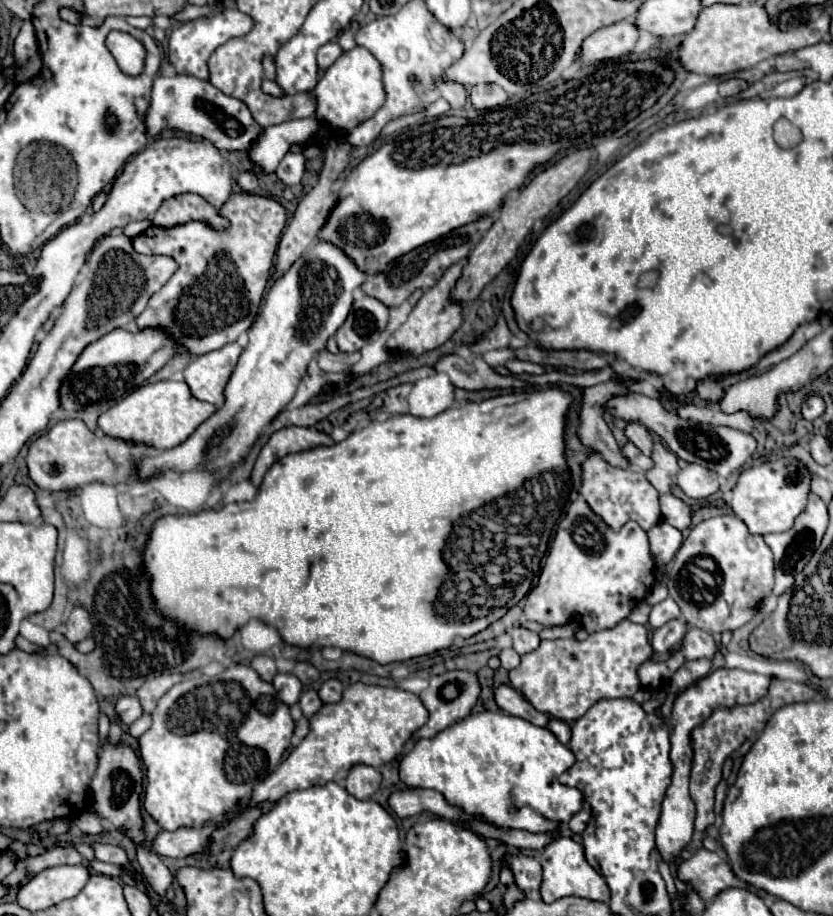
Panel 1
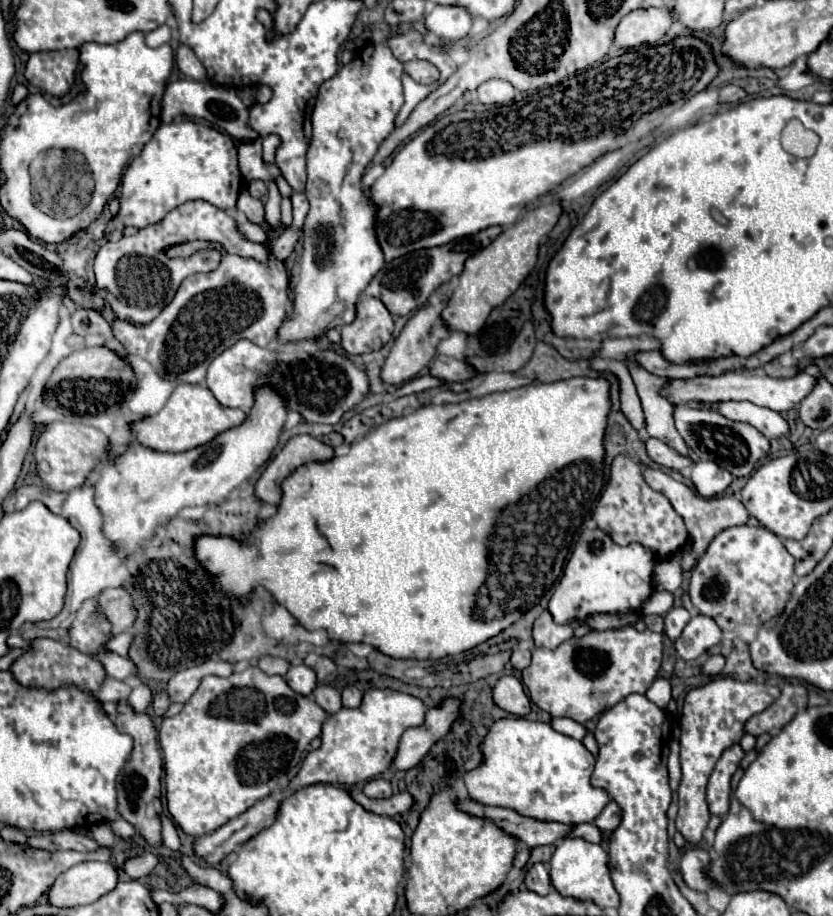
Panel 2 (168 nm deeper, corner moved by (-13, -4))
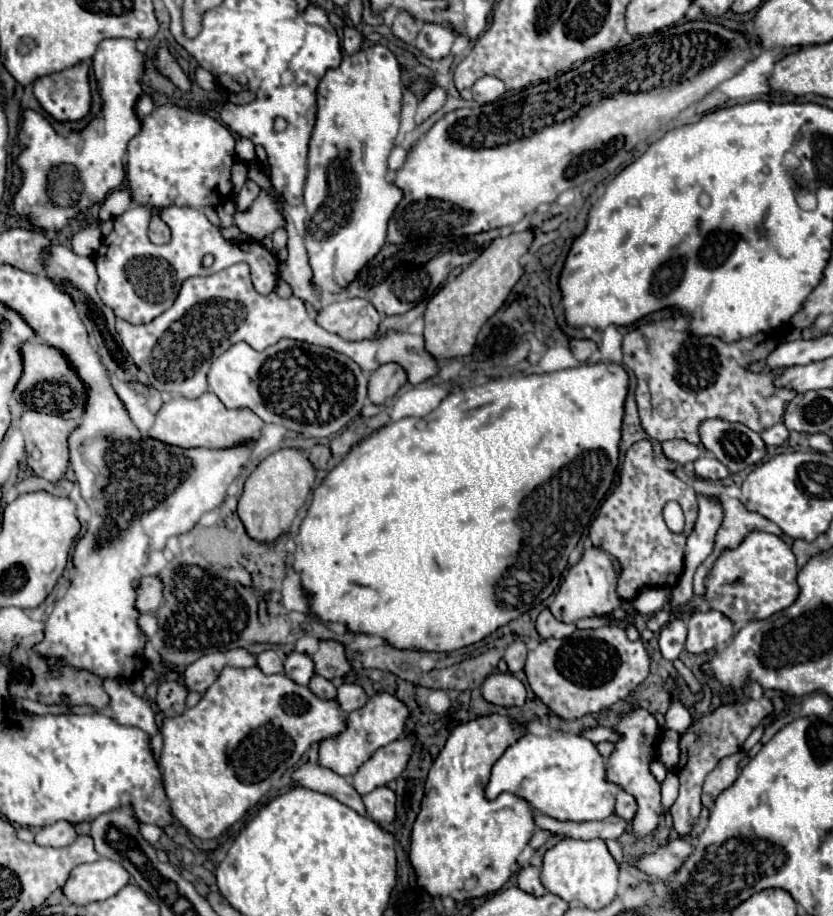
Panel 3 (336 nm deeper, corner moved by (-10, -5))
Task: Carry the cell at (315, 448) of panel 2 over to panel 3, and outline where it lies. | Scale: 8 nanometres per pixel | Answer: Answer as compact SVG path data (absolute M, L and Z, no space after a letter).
M283 448L269 454L245 480L245 492L239 498L239 518L243 520L247 534L259 542L279 538L295 520L297 510L305 506L311 486L315 482L315 466L299 448Z

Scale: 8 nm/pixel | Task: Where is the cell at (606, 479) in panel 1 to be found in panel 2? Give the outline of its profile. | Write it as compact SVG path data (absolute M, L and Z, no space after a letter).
M618 455L610 469L610 483L606 485L606 491L602 493L596 511L593 512L594 521L598 529L602 529L614 543L628 545L628 543L642 543L648 547L654 557L666 559L674 553L678 553L686 541L688 531L684 527L682 517L674 511L666 495L660 491L654 491L642 475L644 467L642 463L632 455Z

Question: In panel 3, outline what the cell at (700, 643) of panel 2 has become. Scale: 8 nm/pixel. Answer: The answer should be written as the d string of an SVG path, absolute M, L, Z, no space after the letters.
M715 610L693 612L687 622L687 642L685 648L691 654L701 654L713 650L717 644L727 642L733 636L733 624Z

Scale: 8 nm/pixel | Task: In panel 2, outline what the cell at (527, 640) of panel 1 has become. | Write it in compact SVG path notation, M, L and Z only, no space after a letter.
M542 611L542 615L534 623L534 643L536 643L536 647L556 649L560 643L564 643L572 635L574 635L574 627L554 623L550 611Z

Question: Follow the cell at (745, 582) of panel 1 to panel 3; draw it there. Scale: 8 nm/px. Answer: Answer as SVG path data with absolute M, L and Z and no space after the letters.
M749 532L737 548L725 548L721 556L715 560L713 568L709 570L705 578L705 594L703 598L707 600L711 610L719 610L725 614L733 624L737 622L753 622L753 620L765 620L773 616L779 610L785 610L791 606L799 594L799 586L795 582L797 578L797 564L791 548L775 534L765 534L765 532Z

